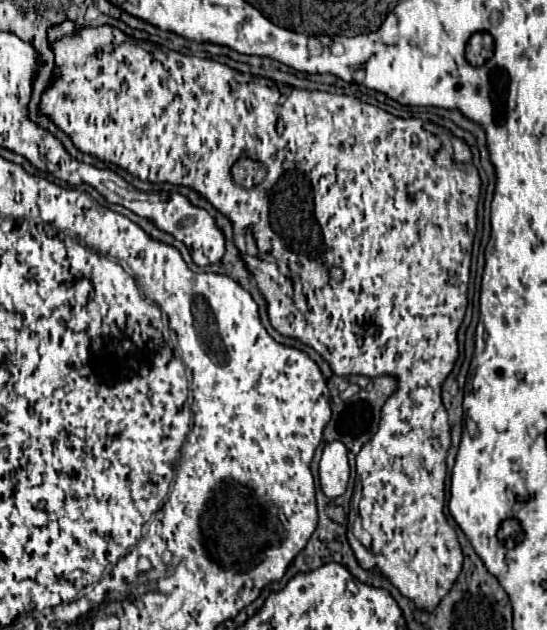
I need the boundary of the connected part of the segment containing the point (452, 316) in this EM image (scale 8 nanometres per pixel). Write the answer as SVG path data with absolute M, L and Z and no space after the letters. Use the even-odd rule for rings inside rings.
M62 22L60 26L50 30L50 42L56 52L56 70L54 78L56 82L52 88L42 96L40 110L50 116L60 130L64 130L74 146L86 154L92 154L104 162L116 164L130 174L148 180L148 182L170 182L170 184L182 184L190 186L198 194L202 194L216 210L220 210L230 222L234 224L234 238L236 246L242 254L242 260L246 262L248 270L252 272L262 296L268 302L268 316L272 326L284 334L294 336L302 344L312 346L338 376L350 376L350 374L362 374L362 376L382 376L392 374L398 380L398 390L386 400L386 406L382 408L382 420L380 428L374 434L374 438L362 446L362 450L356 456L356 488L350 502L348 512L348 544L352 546L352 552L356 554L356 560L360 562L360 568L364 570L378 570L382 578L386 578L398 592L414 604L414 608L422 612L432 612L444 598L444 594L450 592L454 586L464 554L460 548L460 542L456 538L454 528L448 524L444 516L444 480L446 480L446 454L451 445L451 425L448 424L448 414L440 400L440 388L450 370L454 368L454 362L458 358L458 342L456 332L458 326L464 320L466 312L466 292L468 292L468 278L470 278L470 258L472 258L472 240L476 234L476 206L480 198L480 176L476 168L470 164L470 160L456 158L464 164L464 168L442 168L434 164L434 156L440 150L440 140L430 134L424 128L424 122L420 118L396 117L376 106L370 106L358 98L352 96L338 96L328 94L320 90L300 90L292 88L288 84L278 84L274 80L242 74L238 70L232 70L220 62L212 60L200 60L194 56L184 56L180 52L172 52L158 46L148 46L144 42L136 42L134 38L122 34L116 28L110 26L98 26L98 28L84 28L82 32L74 32L72 22ZM412 136L420 136L420 144L412 146ZM238 158L250 158L250 160L262 160L262 164L268 168L268 174L260 186L254 186L250 190L238 186L232 176L230 168ZM248 236L254 238L256 250L248 248ZM278 262L284 262L292 274L300 276L304 302L298 306L294 302L294 288L292 280L284 276L278 268ZM268 264L276 264L276 270L268 270ZM358 534L366 534L366 540L360 540Z

